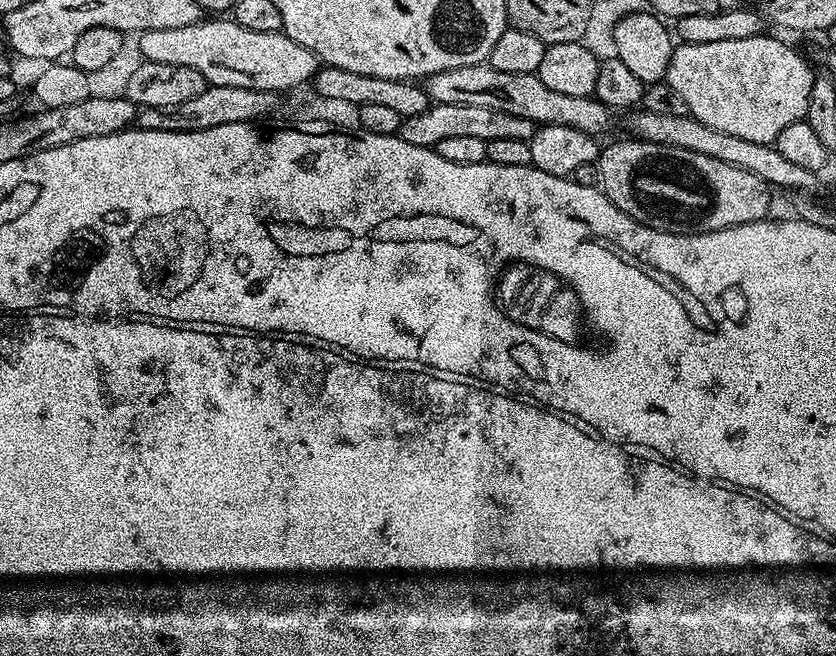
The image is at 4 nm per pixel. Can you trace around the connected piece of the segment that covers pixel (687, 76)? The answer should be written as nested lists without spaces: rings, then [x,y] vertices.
[[[761,34],[754,38],[738,38],[734,42],[702,42],[701,44],[677,43],[670,58],[666,82],[674,86],[674,90],[685,100],[688,107],[688,115],[698,118],[698,122],[706,122],[706,126],[714,126],[714,130],[723,130],[725,134],[734,134],[737,138],[746,138],[746,142],[758,142],[759,144],[772,144],[794,122],[805,119],[807,106],[810,102],[810,92],[814,79],[812,68],[791,48],[780,40],[775,40],[769,34]]]

